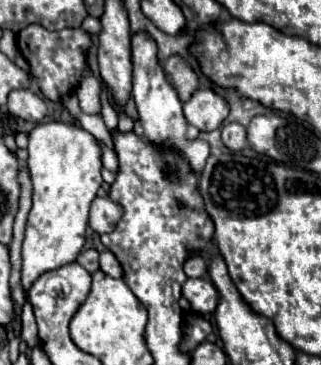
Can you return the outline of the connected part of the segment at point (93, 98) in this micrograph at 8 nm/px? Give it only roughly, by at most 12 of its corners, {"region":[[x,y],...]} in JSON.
{"region":[[89,63],[75,89],[85,113],[99,113],[99,81]]}

